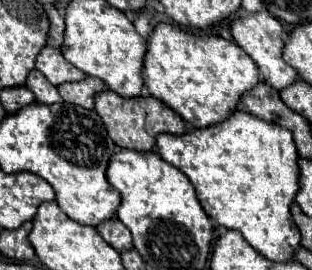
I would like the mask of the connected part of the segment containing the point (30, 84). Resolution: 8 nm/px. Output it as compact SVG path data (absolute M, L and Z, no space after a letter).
M38 70L30 72L30 76L26 80L26 88L36 94L36 102L40 102L40 104L62 102L62 96L58 94L58 88L52 86L50 82L46 82L46 78L42 78L42 74Z

